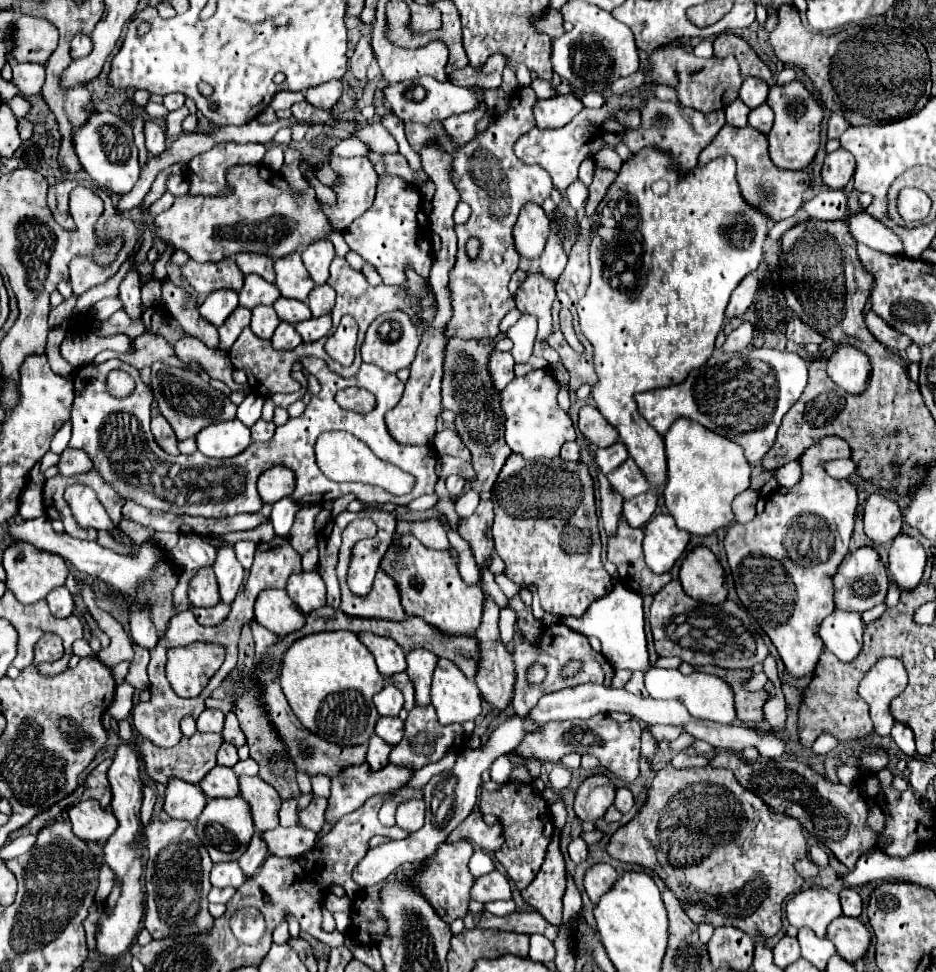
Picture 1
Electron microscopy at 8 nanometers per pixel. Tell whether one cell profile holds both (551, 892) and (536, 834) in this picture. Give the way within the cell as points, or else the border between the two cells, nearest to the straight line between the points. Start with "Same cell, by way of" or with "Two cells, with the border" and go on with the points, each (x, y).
Two cells, with the border (520, 891), (527, 888), (540, 871), (555, 831)

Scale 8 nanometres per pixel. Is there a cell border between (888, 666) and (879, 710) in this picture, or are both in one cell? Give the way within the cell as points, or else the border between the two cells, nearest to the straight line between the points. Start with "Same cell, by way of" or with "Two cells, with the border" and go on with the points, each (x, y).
Same cell, by way of (879, 695)

